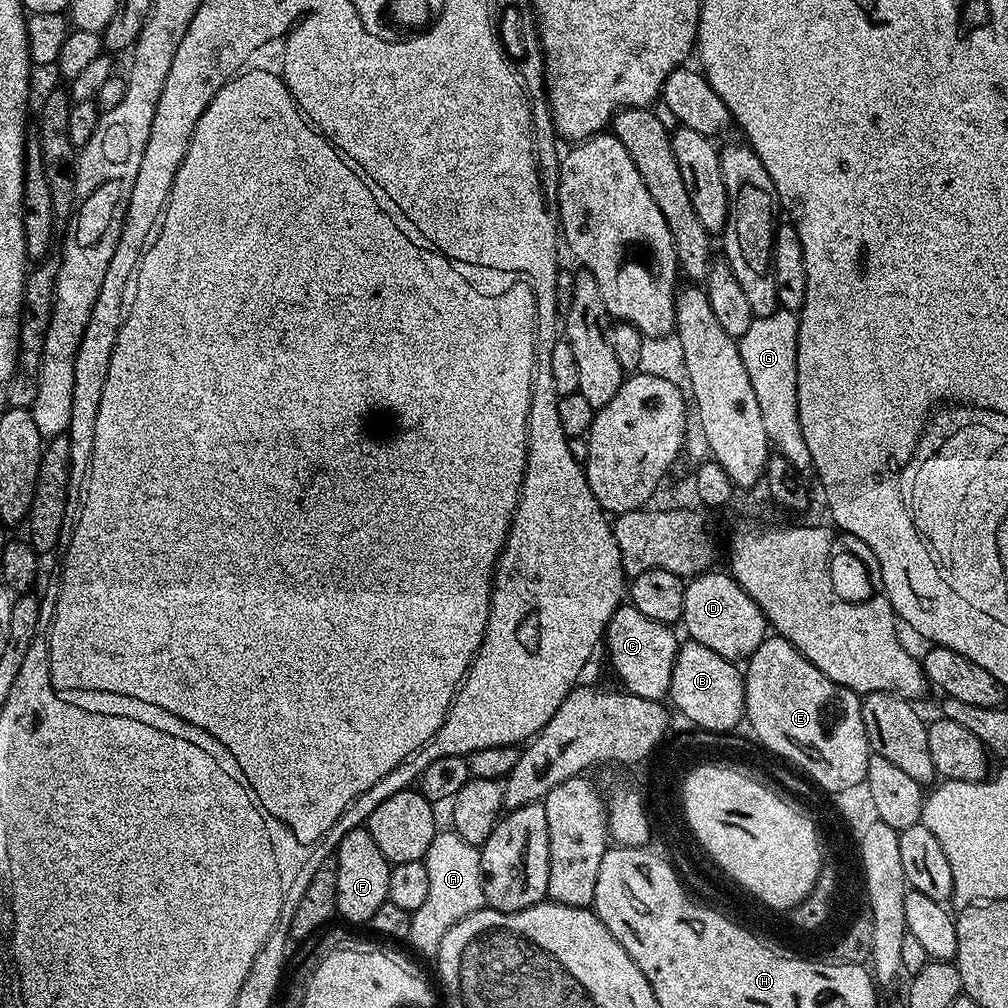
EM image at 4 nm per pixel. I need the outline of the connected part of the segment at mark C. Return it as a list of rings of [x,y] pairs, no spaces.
[[[630,602],[621,603],[615,614],[610,618],[606,633],[606,648],[608,644],[608,660],[616,671],[616,676],[621,680],[623,691],[637,695],[638,698],[663,701],[670,690],[670,678],[674,674],[674,662],[676,661],[676,649],[678,639],[671,627],[662,622],[654,622],[654,618],[646,618],[642,610],[638,610]]]

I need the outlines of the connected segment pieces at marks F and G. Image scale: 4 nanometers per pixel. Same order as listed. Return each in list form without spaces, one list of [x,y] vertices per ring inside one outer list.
[[[352,826],[349,829],[334,853],[338,874],[336,910],[339,919],[349,920],[352,924],[367,925],[374,918],[378,906],[388,903],[392,865],[388,863],[382,850],[378,850],[374,838],[370,838],[367,827]]]
[[[779,307],[774,314],[766,314],[765,316],[755,317],[750,326],[750,330],[746,330],[746,334],[742,334],[738,338],[740,353],[742,354],[742,363],[746,366],[746,374],[750,374],[750,386],[754,386],[754,394],[758,397],[758,406],[762,410],[762,422],[766,426],[766,434],[770,441],[771,447],[782,458],[786,458],[786,462],[790,462],[790,466],[794,466],[797,472],[804,474],[812,468],[812,459],[810,458],[810,450],[806,447],[806,438],[802,438],[802,426],[798,418],[798,334],[800,333],[800,318],[795,312],[788,312],[786,309]]]

